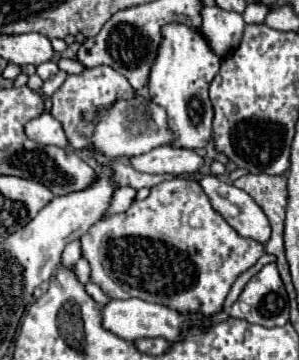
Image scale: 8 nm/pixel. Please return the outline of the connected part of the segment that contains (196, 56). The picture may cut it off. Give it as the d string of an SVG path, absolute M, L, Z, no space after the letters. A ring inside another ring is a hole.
M171 22L161 28L161 44L155 56L155 64L149 72L149 94L155 104L167 110L169 128L179 134L173 146L203 148L211 140L213 108L209 100L209 84L219 72L221 58L211 50L209 42L199 30L181 22Z

